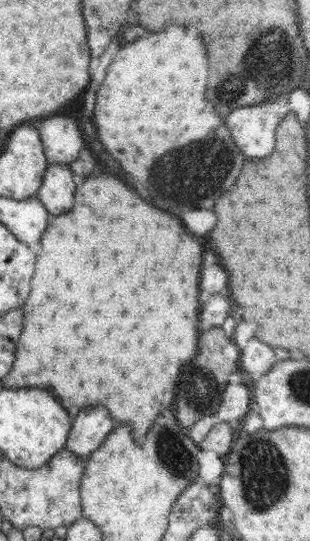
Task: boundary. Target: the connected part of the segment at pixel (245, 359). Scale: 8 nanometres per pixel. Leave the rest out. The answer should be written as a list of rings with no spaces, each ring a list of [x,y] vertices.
[[[251,338],[245,348],[240,349],[238,359],[239,369],[245,370],[250,375],[257,377],[263,372],[269,372],[270,368],[279,360],[274,348],[269,344],[263,344],[257,338]]]

